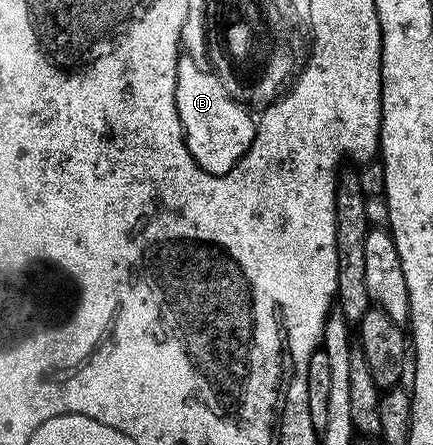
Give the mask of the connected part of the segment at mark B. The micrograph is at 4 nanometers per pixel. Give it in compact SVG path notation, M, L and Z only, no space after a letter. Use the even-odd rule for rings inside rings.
M188 54L181 55L179 66L176 69L176 107L178 108L180 125L184 130L184 139L187 142L188 151L194 156L195 162L204 171L212 175L224 175L236 166L236 163L244 157L249 146L255 141L256 122L253 121L249 109L232 98L220 78L215 73L207 72L200 68L195 60Z

